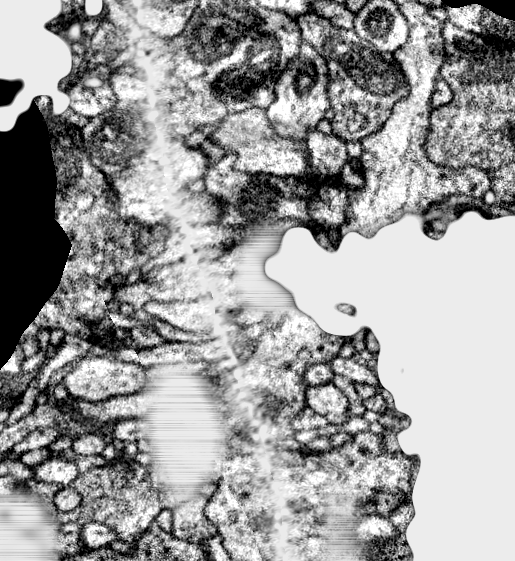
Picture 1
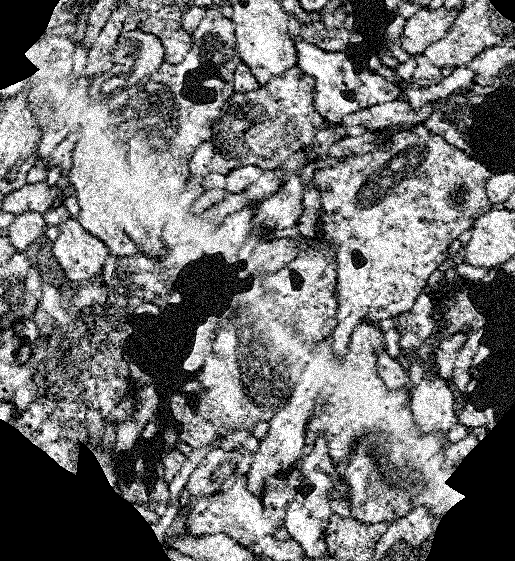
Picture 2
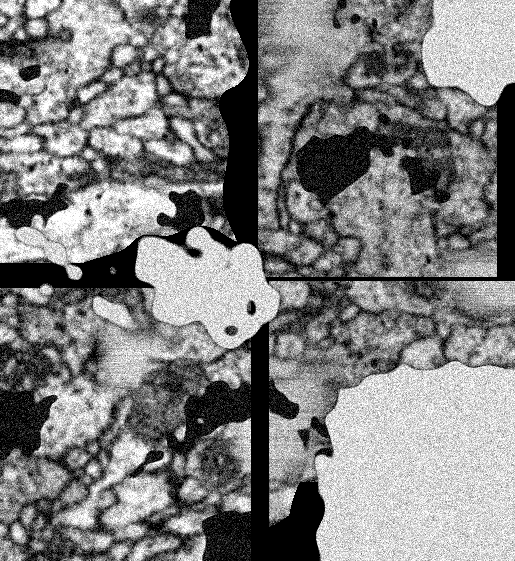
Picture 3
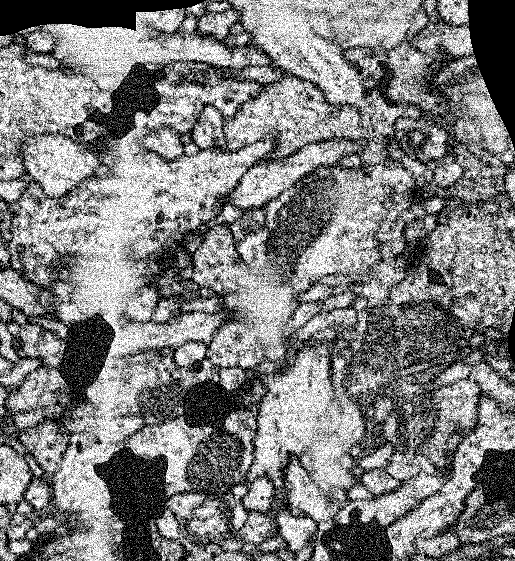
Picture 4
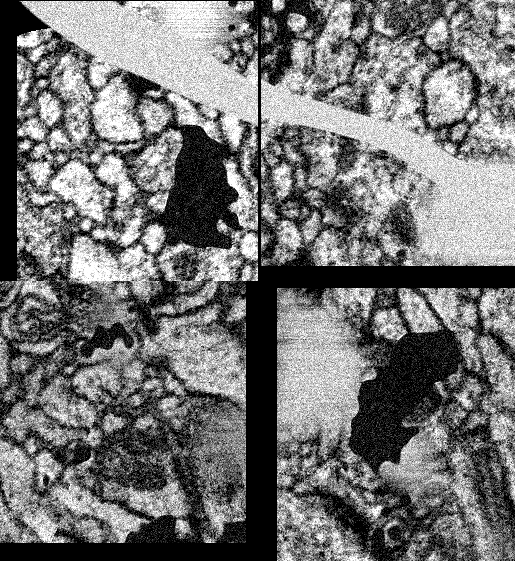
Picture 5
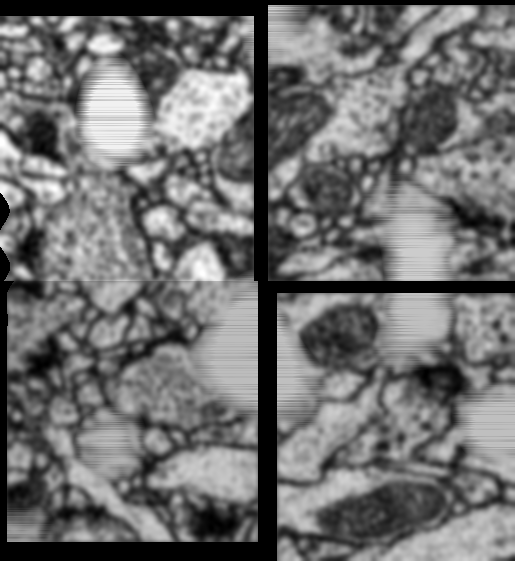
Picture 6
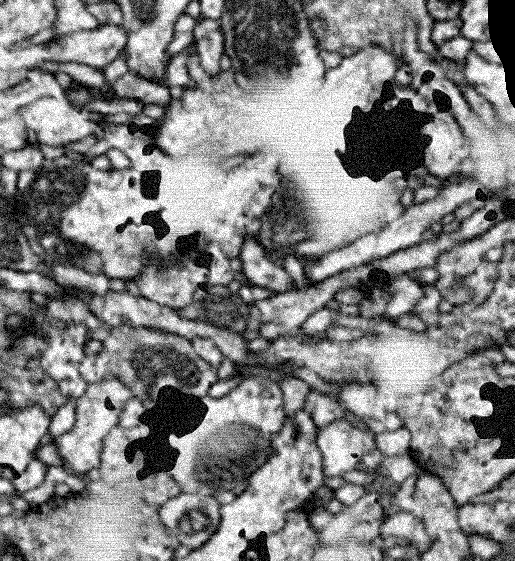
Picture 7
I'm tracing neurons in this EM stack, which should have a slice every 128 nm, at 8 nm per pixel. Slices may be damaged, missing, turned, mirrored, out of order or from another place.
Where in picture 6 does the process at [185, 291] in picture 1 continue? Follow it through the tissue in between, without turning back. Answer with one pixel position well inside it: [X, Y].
[360, 116]

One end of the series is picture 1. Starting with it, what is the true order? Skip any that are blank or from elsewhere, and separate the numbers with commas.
1, 3, 6, 7, 2, 4, 5

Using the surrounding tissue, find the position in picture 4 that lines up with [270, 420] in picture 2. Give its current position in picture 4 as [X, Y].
[334, 173]

